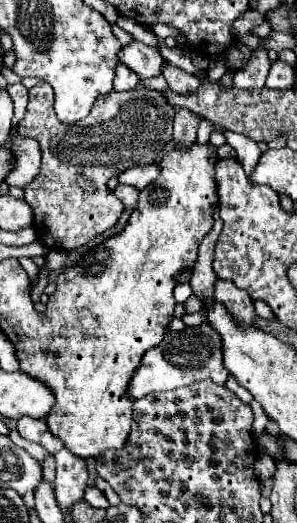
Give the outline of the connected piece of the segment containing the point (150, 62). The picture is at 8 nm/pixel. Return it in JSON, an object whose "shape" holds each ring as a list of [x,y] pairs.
{"shape":[[[139,40],[129,42],[119,50],[119,62],[131,68],[139,78],[151,78],[161,74],[163,58],[159,58],[159,52]]]}

